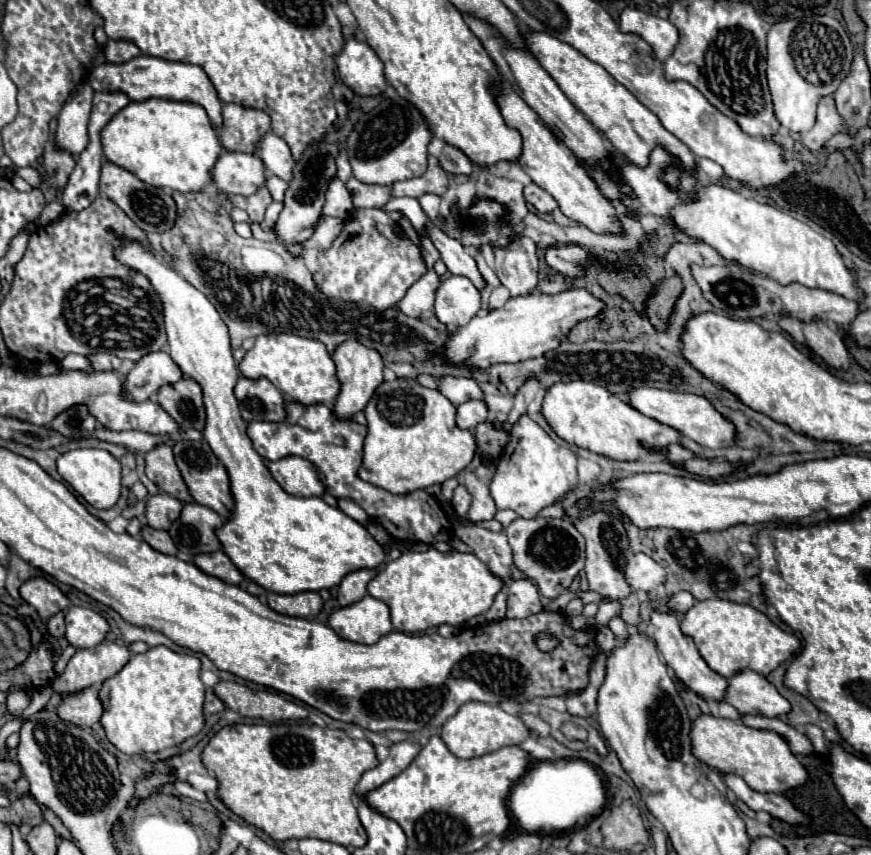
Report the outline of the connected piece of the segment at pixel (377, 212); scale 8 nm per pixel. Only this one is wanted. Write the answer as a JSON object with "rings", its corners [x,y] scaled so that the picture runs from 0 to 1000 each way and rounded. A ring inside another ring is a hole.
{"rings":[[[406,243],[395,260],[393,274],[377,292],[365,295],[365,306],[367,313],[361,318],[361,330],[370,344],[395,353],[423,353],[436,365],[455,358],[466,339],[489,318],[482,290],[457,276],[455,260],[436,243]]]}

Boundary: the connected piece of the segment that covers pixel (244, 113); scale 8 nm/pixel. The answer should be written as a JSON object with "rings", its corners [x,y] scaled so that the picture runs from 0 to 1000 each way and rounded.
{"rings":[[[257,122],[253,164],[262,178],[292,180],[305,154],[310,154],[310,136],[305,131]]]}

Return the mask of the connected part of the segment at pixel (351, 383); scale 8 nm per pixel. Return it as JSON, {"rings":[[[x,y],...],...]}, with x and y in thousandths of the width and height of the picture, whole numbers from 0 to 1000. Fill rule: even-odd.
{"rings":[[[395,400],[381,414],[381,421],[386,426],[386,442],[390,447],[390,461],[381,475],[381,482],[390,491],[402,491],[409,482],[416,482],[420,477],[429,456],[439,449],[441,426],[436,414],[429,414],[429,409],[420,409],[420,405],[416,405],[413,400]]]}

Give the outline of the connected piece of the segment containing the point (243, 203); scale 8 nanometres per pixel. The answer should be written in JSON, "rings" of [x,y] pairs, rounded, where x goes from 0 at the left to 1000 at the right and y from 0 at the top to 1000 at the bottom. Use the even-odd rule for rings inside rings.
{"rings":[[[301,218],[301,220],[296,220],[296,225],[292,225],[292,227],[287,227],[287,229],[264,229],[264,236],[266,236],[271,243],[282,246],[289,260],[301,260],[303,248],[305,248],[308,239],[312,236],[312,229],[310,229],[310,225],[305,222],[305,218]]]}

